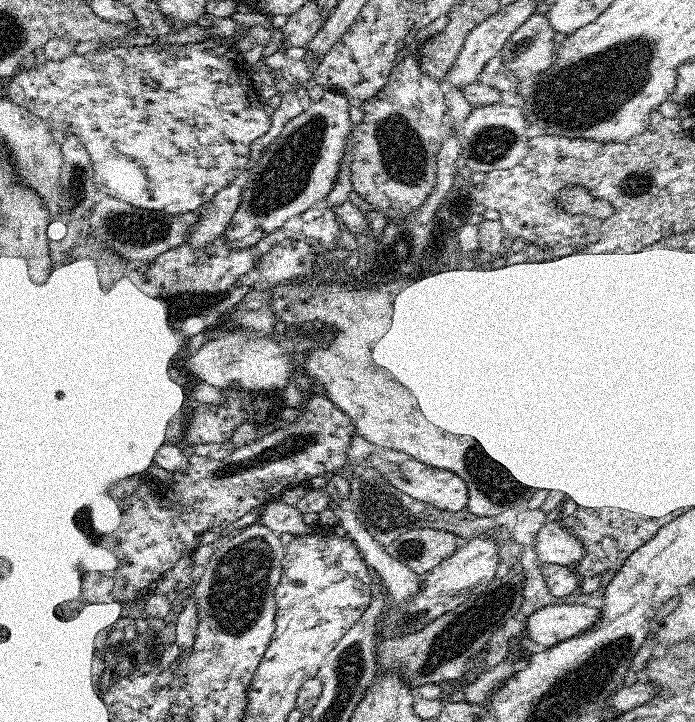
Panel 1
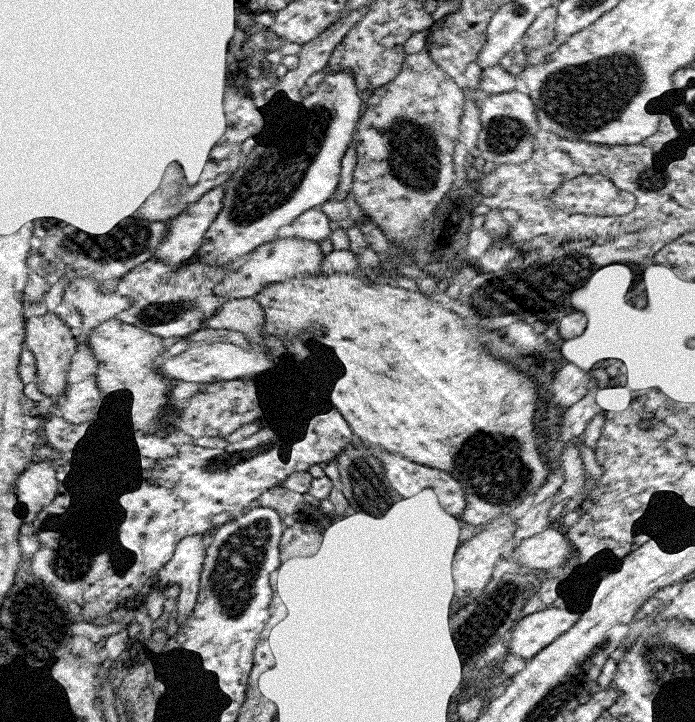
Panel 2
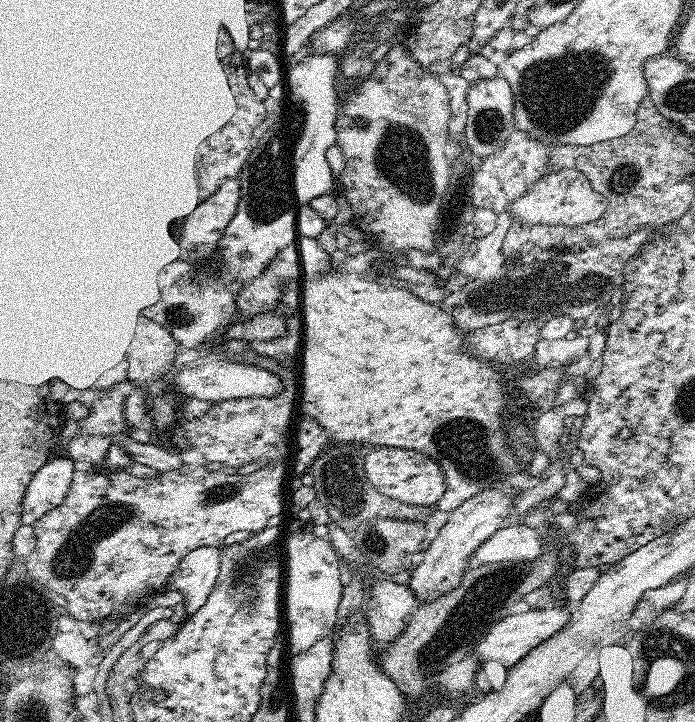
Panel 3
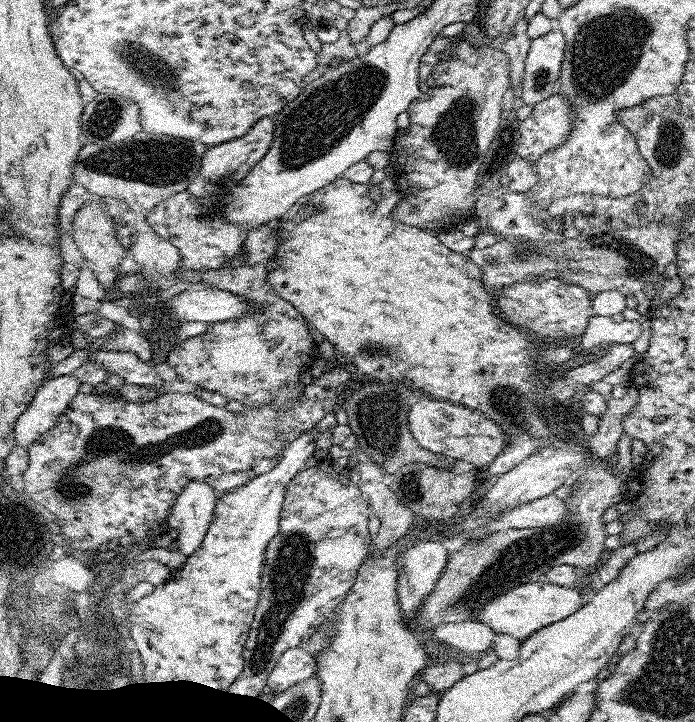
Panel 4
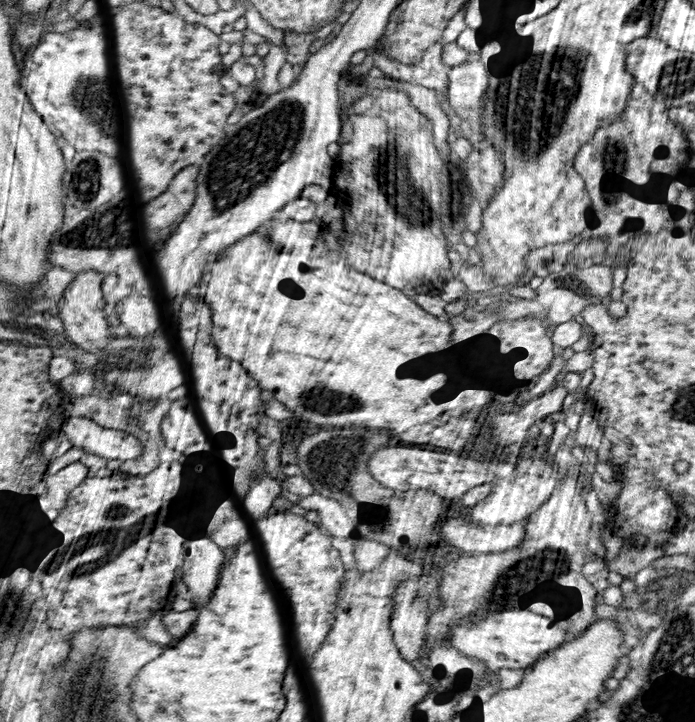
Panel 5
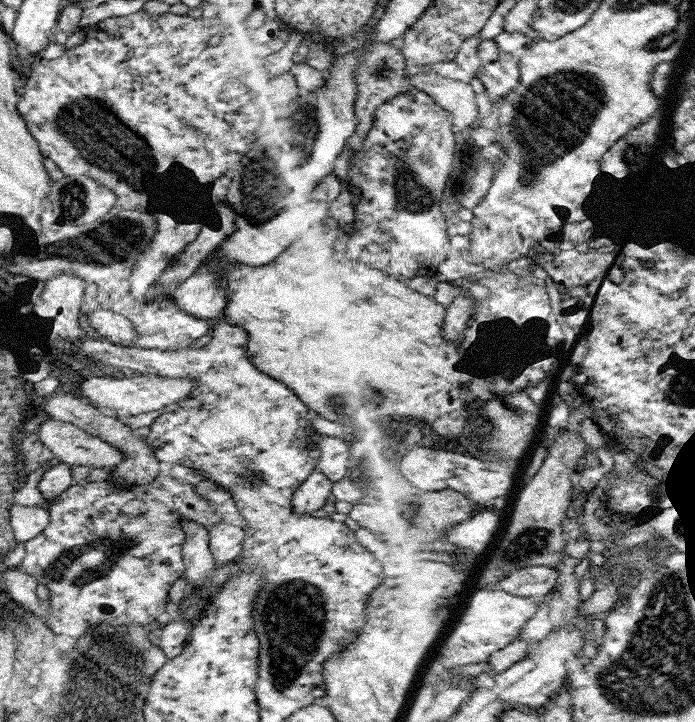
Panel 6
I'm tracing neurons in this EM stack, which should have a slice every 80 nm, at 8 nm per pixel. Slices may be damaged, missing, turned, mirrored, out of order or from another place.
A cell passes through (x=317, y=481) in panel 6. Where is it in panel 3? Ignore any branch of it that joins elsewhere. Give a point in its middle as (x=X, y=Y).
(x=208, y=677)

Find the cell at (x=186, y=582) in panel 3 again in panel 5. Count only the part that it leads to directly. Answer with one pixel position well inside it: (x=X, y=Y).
(x=204, y=561)

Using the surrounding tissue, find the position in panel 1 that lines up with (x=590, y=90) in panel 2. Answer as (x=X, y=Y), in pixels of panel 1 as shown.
(x=583, y=90)

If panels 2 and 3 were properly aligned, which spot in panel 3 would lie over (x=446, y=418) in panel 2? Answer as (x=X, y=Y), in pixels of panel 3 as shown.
(x=429, y=403)

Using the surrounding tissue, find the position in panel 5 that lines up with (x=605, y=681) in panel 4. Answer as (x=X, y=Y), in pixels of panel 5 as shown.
(x=609, y=710)

